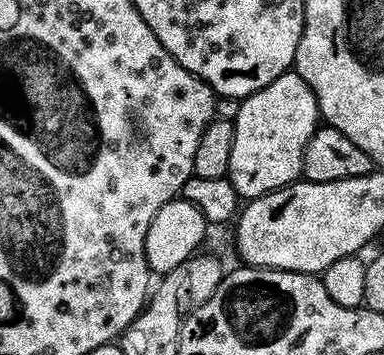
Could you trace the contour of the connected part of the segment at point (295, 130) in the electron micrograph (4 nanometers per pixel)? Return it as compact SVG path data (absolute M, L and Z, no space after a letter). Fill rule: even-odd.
M282 74L273 83L275 86L269 84L271 90L261 88L242 99L238 103L239 111L233 114L235 135L227 178L243 200L260 198L270 190L296 181L300 177L297 166L303 166L301 144L305 144L305 136L314 136L321 122L315 94L299 74Z

